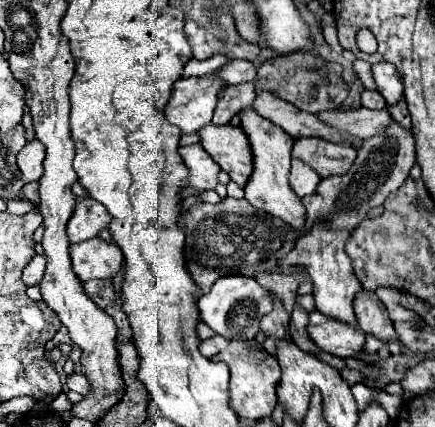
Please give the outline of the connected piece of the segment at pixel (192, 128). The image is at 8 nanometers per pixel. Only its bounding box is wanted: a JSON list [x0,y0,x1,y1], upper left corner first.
[165,73,227,133]

